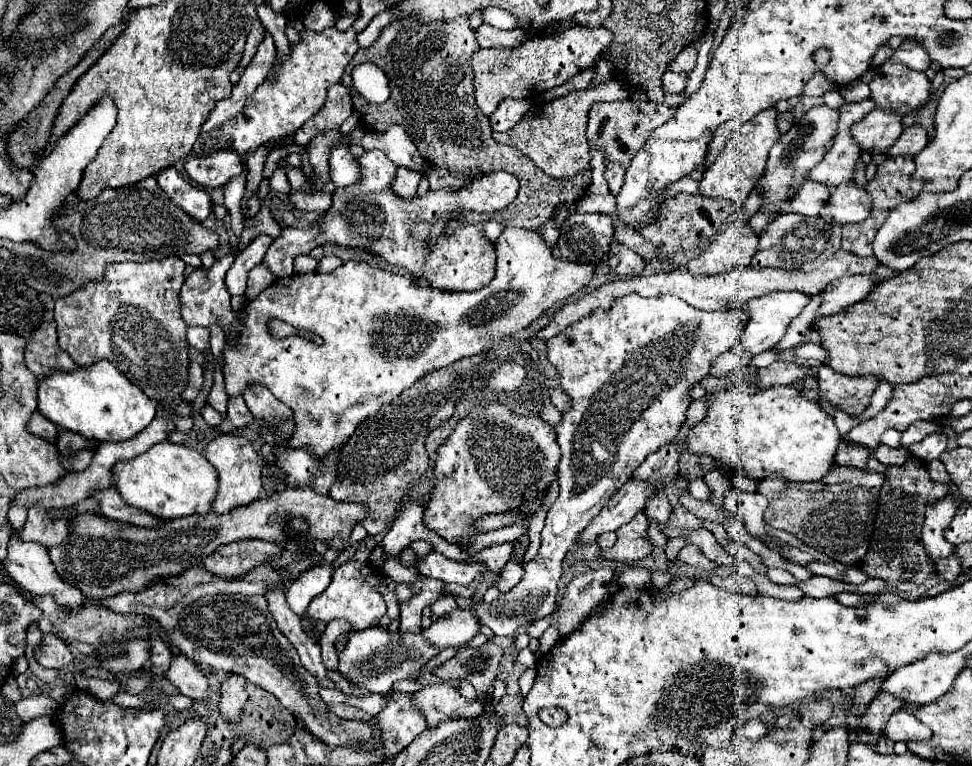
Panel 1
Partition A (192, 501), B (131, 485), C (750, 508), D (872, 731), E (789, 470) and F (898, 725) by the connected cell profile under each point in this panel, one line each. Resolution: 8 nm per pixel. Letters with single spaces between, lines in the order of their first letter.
A B
C
D
E
F

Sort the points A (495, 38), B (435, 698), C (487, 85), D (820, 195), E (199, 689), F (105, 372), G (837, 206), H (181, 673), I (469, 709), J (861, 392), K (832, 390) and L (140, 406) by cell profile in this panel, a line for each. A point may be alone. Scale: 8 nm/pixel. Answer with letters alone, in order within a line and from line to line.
A
B I
C
D
E H
F L
G
J K

